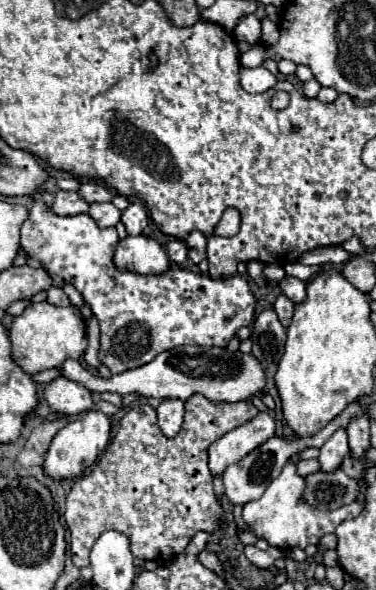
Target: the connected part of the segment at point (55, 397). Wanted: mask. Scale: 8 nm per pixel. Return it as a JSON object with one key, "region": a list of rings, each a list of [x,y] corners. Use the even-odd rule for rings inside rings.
{"region":[[[57,377],[55,381],[45,385],[43,397],[47,399],[49,407],[53,413],[61,415],[79,415],[83,411],[89,411],[93,405],[91,391],[87,387],[67,379],[67,377]]]}

